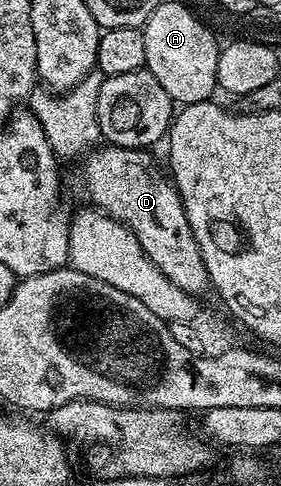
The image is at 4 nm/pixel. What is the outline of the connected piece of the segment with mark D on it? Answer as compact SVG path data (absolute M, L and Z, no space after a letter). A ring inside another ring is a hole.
M99 147L89 157L90 165L86 168L89 203L132 229L144 254L169 280L191 296L201 297L201 292L211 287L211 281L200 246L188 224L178 188L163 169L162 173L154 165L150 155L140 148Z

